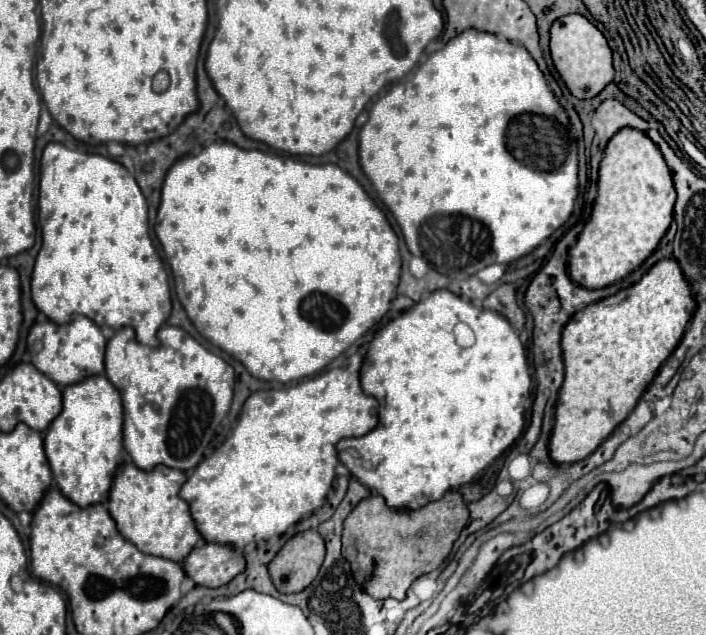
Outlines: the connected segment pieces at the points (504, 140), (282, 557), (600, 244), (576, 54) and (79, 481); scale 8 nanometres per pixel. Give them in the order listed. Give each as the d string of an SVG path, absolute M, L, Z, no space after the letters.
M468 28L462 34L454 36L444 48L428 56L428 60L414 70L414 76L410 74L406 80L394 84L384 96L380 96L370 106L368 122L360 128L360 166L368 180L374 184L378 198L388 206L388 210L396 218L404 234L406 246L414 256L424 258L430 264L430 268L442 274L450 274L452 270L464 272L466 266L468 274L476 274L478 270L490 264L506 264L510 260L530 254L540 242L544 242L570 218L578 194L578 158L576 144L568 134L568 128L570 122L564 108L556 102L538 64L528 54L528 50L496 34Z
M304 530L290 538L268 564L274 586L282 594L304 590L318 574L324 560L324 540L316 530Z
M632 128L612 136L598 172L598 196L590 220L568 252L568 272L582 288L604 288L628 276L658 246L672 222L676 190L658 146Z
M580 14L562 16L552 24L552 28L550 28L550 54L552 54L554 68L558 70L558 74L566 82L570 94L576 98L582 98L582 100L594 98L614 78L612 50L608 48L606 38L602 36L602 32L594 24L590 24Z
M104 374L86 376L62 390L62 412L46 430L44 452L58 488L74 504L86 508L106 500L114 468L122 464L122 418L122 396Z

